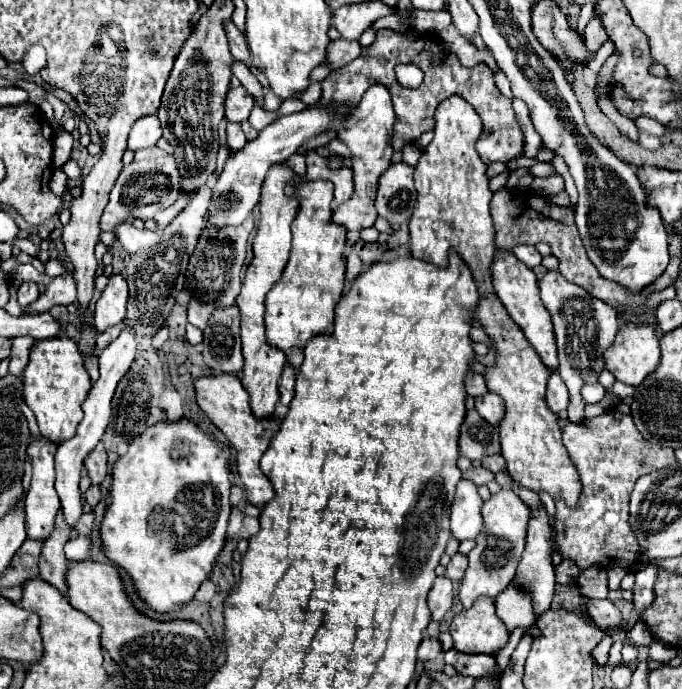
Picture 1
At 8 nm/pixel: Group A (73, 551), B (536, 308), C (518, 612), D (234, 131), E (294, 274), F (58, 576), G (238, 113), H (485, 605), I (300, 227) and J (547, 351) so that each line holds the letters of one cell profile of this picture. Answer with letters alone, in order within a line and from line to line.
A
B J
C
D
E I
F
G
H

